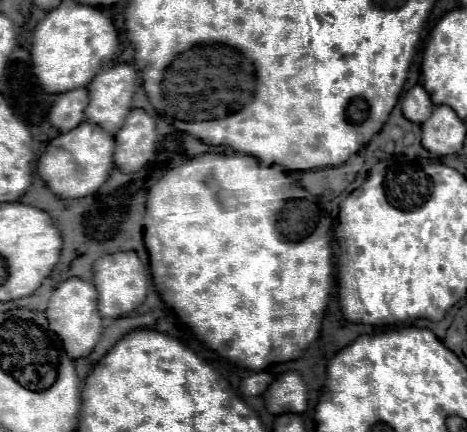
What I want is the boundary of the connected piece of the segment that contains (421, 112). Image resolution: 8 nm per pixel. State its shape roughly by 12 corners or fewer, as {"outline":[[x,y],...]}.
{"outline":[[416,84],[404,94],[402,114],[422,124],[434,104]]}

